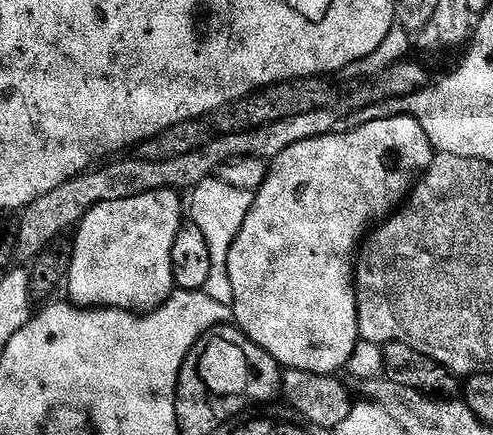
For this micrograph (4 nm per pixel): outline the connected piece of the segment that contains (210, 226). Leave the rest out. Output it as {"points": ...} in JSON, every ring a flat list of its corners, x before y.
{"points":[[211,177,197,183,189,195,189,222,200,227,211,254,211,272,204,290,208,297,220,301,220,305,233,307,232,281,228,277,228,253,232,249,235,237,240,233,240,225,244,225,244,217,248,217,248,209,252,209,255,192,235,189,233,185,224,185,224,181]]}

